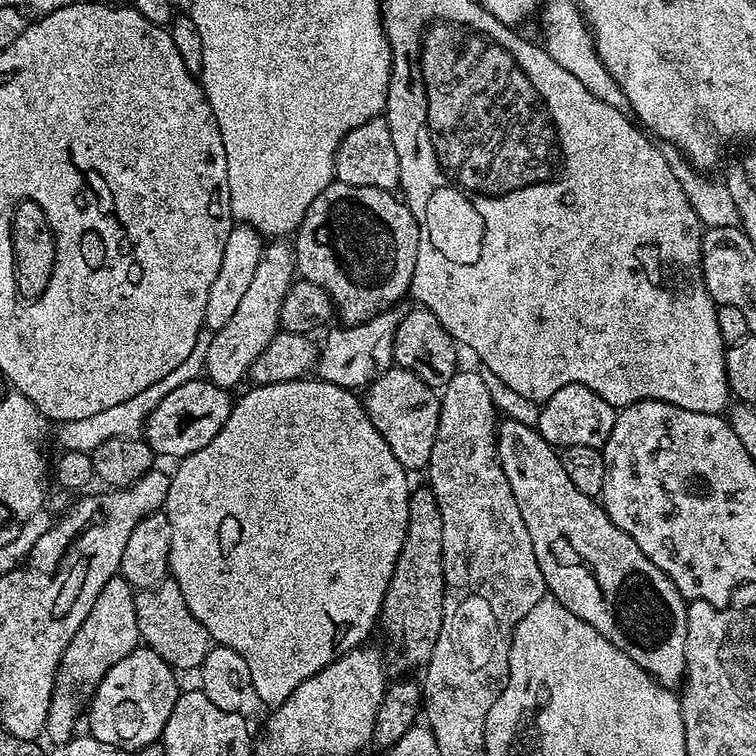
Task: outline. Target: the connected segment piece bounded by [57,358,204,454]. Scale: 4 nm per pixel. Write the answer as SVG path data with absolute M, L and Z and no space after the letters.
M193 358L182 362L182 366L177 366L175 370L170 370L170 374L166 374L166 378L158 378L158 382L154 382L151 386L146 386L139 394L126 399L124 402L118 402L109 409L101 410L100 413L90 414L89 417L70 419L63 421L57 428L58 442L63 451L78 450L79 452L91 453L102 442L109 441L112 437L126 437L128 439L137 437L144 427L148 415L151 414L155 406L162 402L162 398L166 398L166 394L170 394L170 390L182 386L182 382L190 382L197 379L203 373L203 359Z

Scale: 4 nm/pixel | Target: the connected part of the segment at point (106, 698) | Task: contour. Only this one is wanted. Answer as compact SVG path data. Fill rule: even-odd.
M147 646L134 649L122 662L114 662L102 682L98 682L86 709L87 731L98 742L121 750L157 743L164 735L170 710L174 710L174 702L182 691L181 685L176 685L176 676L174 669L154 649Z

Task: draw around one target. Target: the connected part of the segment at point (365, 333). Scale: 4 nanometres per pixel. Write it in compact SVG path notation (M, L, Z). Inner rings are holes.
M387 308L382 314L361 324L344 324L327 329L328 337L319 345L316 354L315 379L334 386L353 390L367 389L386 369L393 367L392 335L398 330L401 313L396 308Z

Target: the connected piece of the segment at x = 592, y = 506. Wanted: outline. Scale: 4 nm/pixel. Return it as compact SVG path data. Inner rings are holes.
M507 418L499 421L496 429L496 449L502 466L502 474L506 474L506 482L510 482L510 490L514 490L514 502L518 502L518 510L522 510L522 522L526 522L526 534L530 534L530 546L534 546L534 558L538 558L538 570L542 570L544 587L551 599L557 600L570 614L582 618L602 638L614 642L622 654L634 658L646 674L650 674L663 688L679 689L684 683L686 666L686 614L688 604L680 591L670 582L642 550L638 550L638 542L626 534L626 530L618 530L614 522L606 514L603 504L593 497L582 494L570 482L570 474L566 474L560 461L560 452L553 448L542 434L531 424L523 424Z

